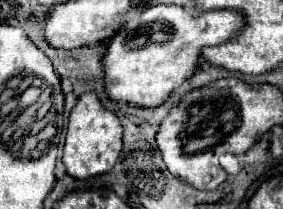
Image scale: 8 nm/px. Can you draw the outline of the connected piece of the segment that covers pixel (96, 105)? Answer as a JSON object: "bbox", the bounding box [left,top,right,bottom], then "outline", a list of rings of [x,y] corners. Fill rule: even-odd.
{"bbox":[63,91,123,179],"outline":[[[95,91],[83,93],[83,97],[77,99],[69,115],[69,127],[63,147],[63,163],[67,173],[75,179],[87,179],[91,175],[101,175],[111,171],[121,151],[121,135],[123,129],[117,115],[101,105]]]}

